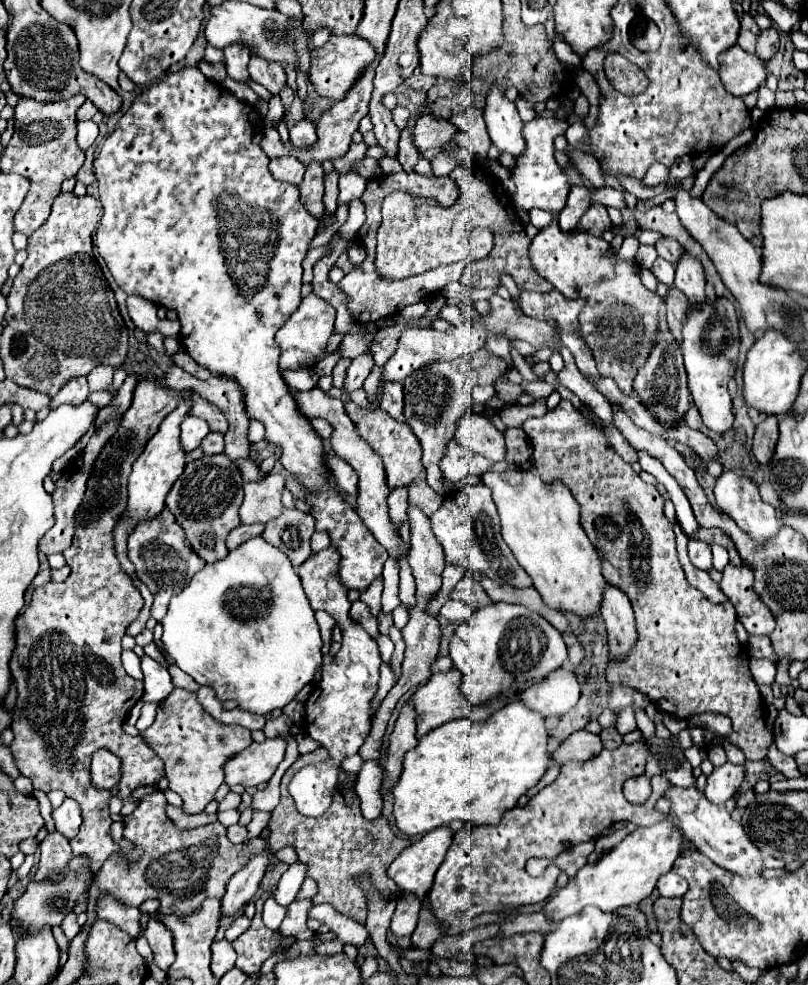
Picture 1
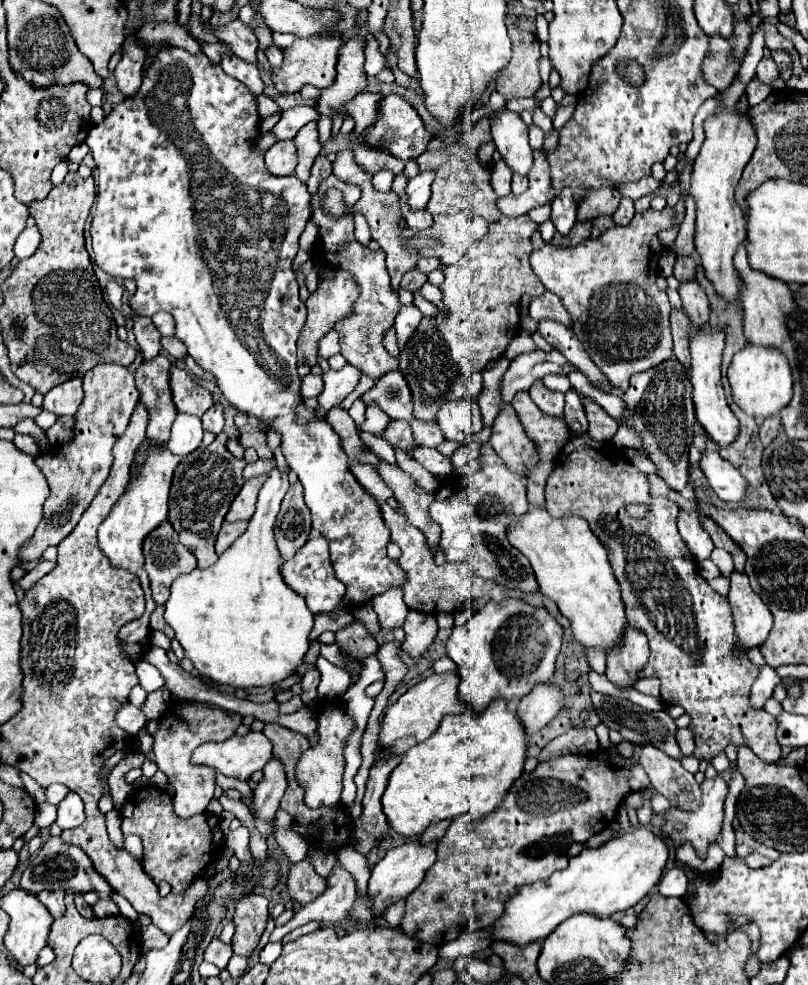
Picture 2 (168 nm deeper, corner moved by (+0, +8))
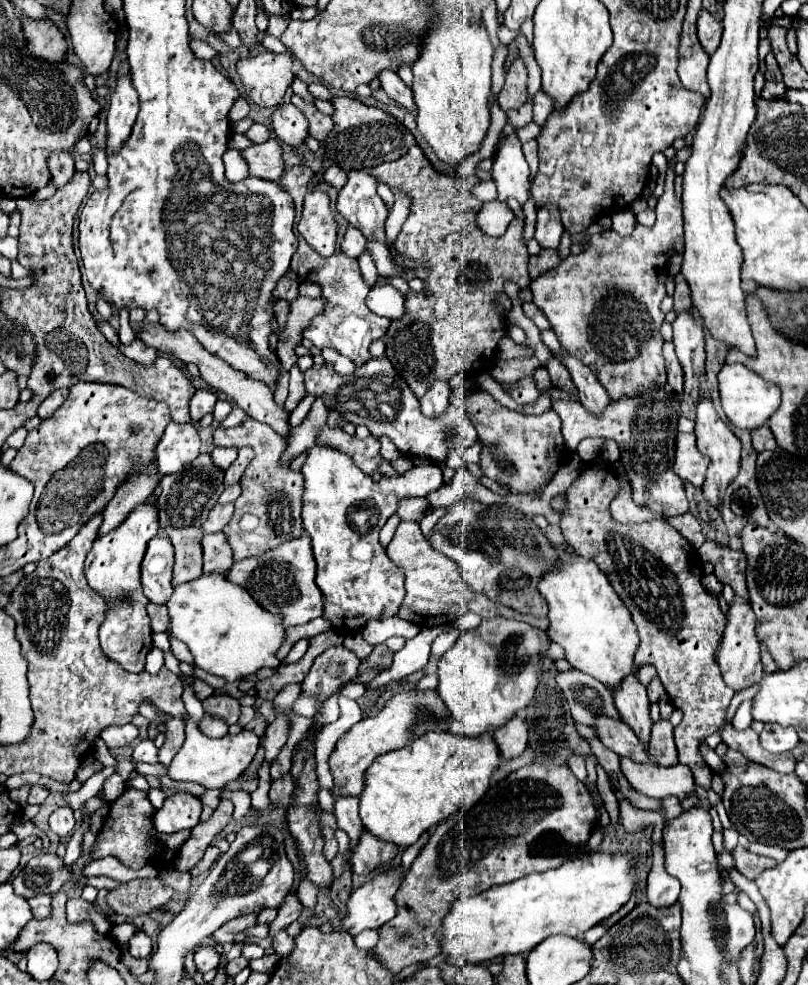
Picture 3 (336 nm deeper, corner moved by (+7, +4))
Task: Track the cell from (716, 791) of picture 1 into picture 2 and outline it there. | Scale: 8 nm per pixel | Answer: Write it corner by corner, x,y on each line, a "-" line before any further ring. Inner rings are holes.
718,775
716,779
704,779
704,783
700,785
702,791
702,799
700,799
700,807
696,811
682,811
676,807
670,807
668,811
664,811
664,825
660,827
664,837
670,837
674,847
680,847
680,843
692,843
692,847
696,849
696,853
704,859
706,857
706,849
710,843
716,841
716,837
720,835
720,825
722,825
722,817
724,817
724,799
728,793
728,785
722,779
722,775

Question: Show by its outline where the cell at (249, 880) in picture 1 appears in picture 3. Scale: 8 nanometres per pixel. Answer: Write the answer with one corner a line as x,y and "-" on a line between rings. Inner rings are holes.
277,715
275,721
265,731
263,747
265,747
265,761
267,763
273,763
275,761
275,757
279,755
281,747
287,741
287,735
289,735
289,721
287,721
287,717

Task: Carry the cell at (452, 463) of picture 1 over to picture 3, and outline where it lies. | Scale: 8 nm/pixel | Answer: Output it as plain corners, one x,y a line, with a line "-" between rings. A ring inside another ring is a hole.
435,381
431,385
431,389
421,397
421,413
425,417
439,419
441,415
445,415
447,407
449,407
449,395
451,395
449,383
447,381

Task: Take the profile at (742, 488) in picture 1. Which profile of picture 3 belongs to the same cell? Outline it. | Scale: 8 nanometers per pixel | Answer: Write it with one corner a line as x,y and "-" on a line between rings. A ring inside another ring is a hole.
679,433
677,435
677,455
675,455
675,473
693,483
695,487
703,487
705,475
709,469
709,459
697,451
695,435
693,433

